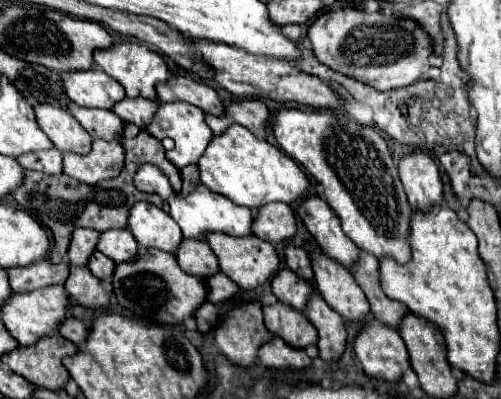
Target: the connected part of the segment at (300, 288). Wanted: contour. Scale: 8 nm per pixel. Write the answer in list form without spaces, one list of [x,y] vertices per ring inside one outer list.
[[[281,268],[273,278],[271,278],[271,290],[273,294],[281,300],[287,302],[289,306],[297,308],[297,310],[305,310],[305,304],[313,292],[313,288],[309,288],[311,284],[307,280],[301,280],[293,270],[289,268]]]

